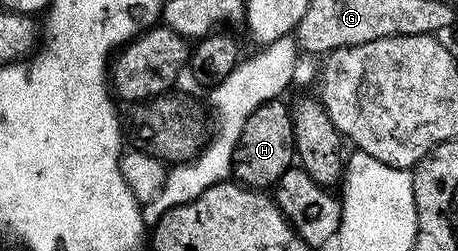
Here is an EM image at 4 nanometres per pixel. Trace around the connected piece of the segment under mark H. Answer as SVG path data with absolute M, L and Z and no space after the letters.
M278 99L261 103L249 115L232 157L231 172L238 184L246 185L249 189L267 191L279 182L281 175L285 175L287 169L292 168L297 157L295 136L293 135L291 110L288 102L284 101Z

